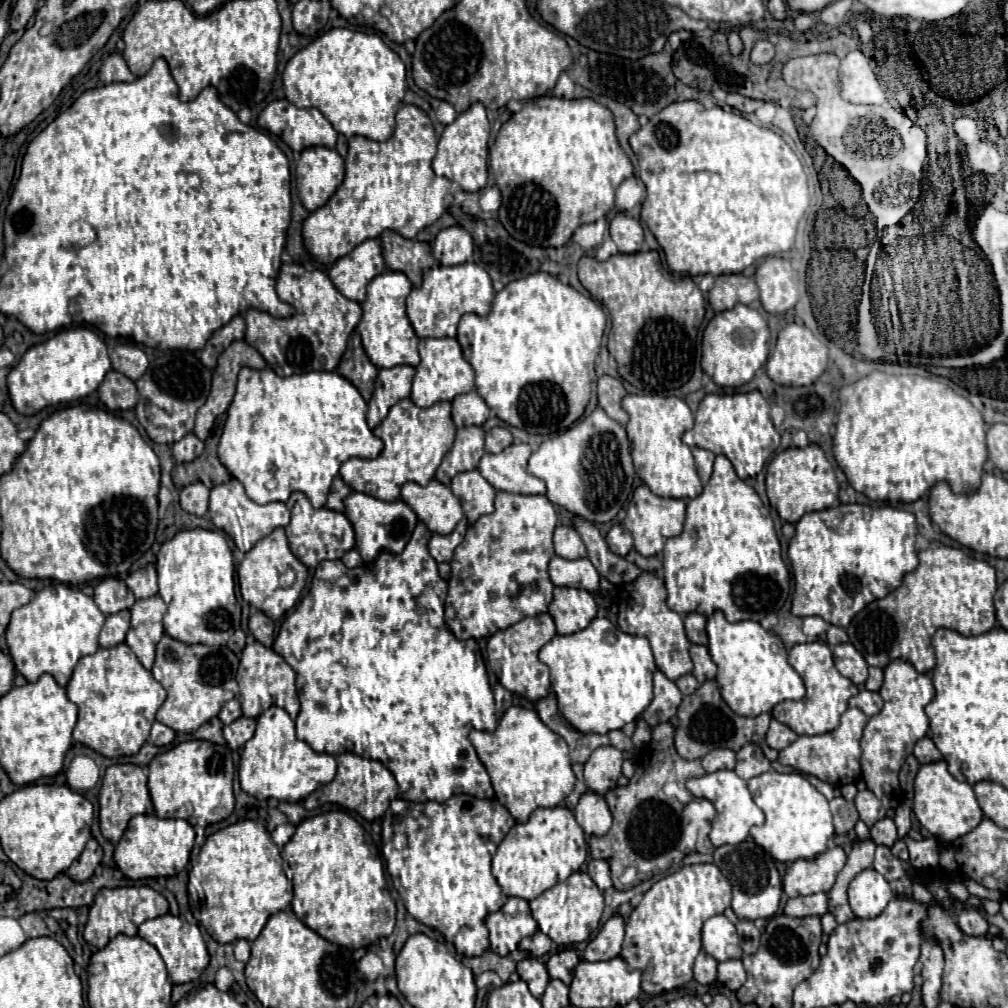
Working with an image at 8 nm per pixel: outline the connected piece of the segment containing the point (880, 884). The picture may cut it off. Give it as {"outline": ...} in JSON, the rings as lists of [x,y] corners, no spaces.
{"outline":[[[874,869],[858,873],[848,887],[848,901],[856,917],[868,919],[884,911],[888,901],[894,897],[888,881]]]}

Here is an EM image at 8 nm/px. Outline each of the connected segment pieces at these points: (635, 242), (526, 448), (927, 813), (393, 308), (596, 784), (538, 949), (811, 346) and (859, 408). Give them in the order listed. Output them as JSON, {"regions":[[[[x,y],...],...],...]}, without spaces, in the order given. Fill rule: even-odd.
{"regions":[[[[618,213],[610,221],[610,235],[618,247],[618,253],[632,255],[632,253],[640,253],[644,247],[644,231],[640,223],[626,213]]],[[[512,443],[498,455],[486,453],[480,459],[478,471],[488,483],[492,483],[496,491],[520,493],[520,495],[544,495],[546,491],[544,481],[532,477],[526,471],[530,453],[532,453],[530,445]]],[[[936,761],[922,765],[914,781],[914,815],[922,827],[926,827],[942,845],[950,845],[956,839],[964,837],[968,831],[976,829],[984,819],[982,809],[978,807],[972,785],[956,781],[948,769],[946,761]]],[[[386,271],[370,281],[368,297],[362,303],[362,319],[358,323],[358,333],[362,337],[362,345],[370,361],[380,367],[396,367],[396,365],[410,365],[416,367],[420,363],[418,355],[418,337],[406,317],[404,301],[410,295],[412,285],[408,277],[400,271]]],[[[598,747],[584,763],[584,783],[588,791],[606,795],[608,791],[616,789],[622,775],[622,761],[622,751],[616,747]]],[[[536,931],[532,937],[522,939],[518,947],[520,947],[522,951],[528,951],[532,957],[542,957],[542,955],[546,955],[546,953],[552,949],[552,941],[550,941],[544,933]]],[[[790,323],[778,333],[774,353],[768,357],[766,373],[768,377],[784,387],[802,387],[812,385],[828,367],[828,347],[818,341],[818,337],[804,325]]],[[[874,371],[840,389],[834,457],[846,473],[848,483],[872,501],[890,505],[912,503],[926,495],[938,481],[946,481],[956,495],[962,495],[980,487],[986,461],[986,423],[968,399],[960,397],[944,383],[920,375],[888,375]]]]}

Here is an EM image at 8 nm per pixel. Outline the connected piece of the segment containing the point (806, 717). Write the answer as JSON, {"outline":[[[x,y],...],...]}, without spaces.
{"outline":[[[822,641],[794,645],[788,651],[788,663],[802,677],[802,681],[806,685],[806,695],[800,701],[784,701],[784,703],[776,705],[772,709],[772,715],[780,723],[792,727],[792,731],[796,731],[798,735],[822,735],[822,733],[836,729],[840,715],[848,709],[848,699],[852,695],[856,695],[858,687],[850,679],[840,675],[840,671],[834,665],[834,659],[832,659],[832,649]]]}

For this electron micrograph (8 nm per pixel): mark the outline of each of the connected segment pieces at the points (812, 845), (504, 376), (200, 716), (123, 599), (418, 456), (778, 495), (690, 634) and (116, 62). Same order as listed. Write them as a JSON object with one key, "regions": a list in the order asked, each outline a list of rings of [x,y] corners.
{"regions":[[[[766,771],[748,781],[754,803],[766,813],[762,827],[752,827],[754,841],[782,863],[794,863],[796,859],[816,859],[828,849],[836,831],[832,825],[832,813],[828,799],[802,775],[782,775]]],[[[534,273],[526,279],[508,283],[492,301],[492,311],[486,317],[466,313],[458,323],[458,343],[464,359],[476,373],[476,391],[504,423],[524,429],[530,435],[560,435],[576,419],[582,417],[594,379],[594,363],[600,353],[606,315],[602,307],[572,289],[562,285],[548,273]]],[[[164,635],[156,647],[152,675],[168,691],[168,697],[156,713],[156,721],[180,733],[194,733],[202,723],[216,717],[224,703],[238,695],[238,683],[234,679],[236,669],[238,657],[228,647],[186,645]]],[[[104,579],[94,589],[94,603],[100,607],[104,615],[114,615],[124,609],[130,609],[134,603],[134,595],[126,589],[124,581],[120,579]]],[[[402,399],[376,427],[376,433],[384,441],[382,453],[376,459],[348,459],[340,467],[340,477],[354,491],[384,501],[396,501],[404,483],[414,481],[424,485],[432,481],[442,457],[452,449],[456,427],[450,417],[450,403],[436,403],[428,409],[420,409],[410,399]]],[[[810,443],[804,449],[790,447],[770,461],[766,469],[766,493],[780,519],[796,523],[804,511],[824,511],[824,507],[832,507],[838,499],[838,481],[824,451]]],[[[700,613],[686,615],[684,625],[686,625],[686,637],[690,639],[690,643],[696,643],[696,645],[706,645],[708,643],[706,617],[704,615],[700,615]]],[[[112,53],[108,59],[104,59],[98,77],[100,77],[100,81],[102,81],[104,85],[120,83],[120,81],[130,83],[130,81],[136,79],[136,77],[130,73],[130,69],[128,69],[126,61],[122,59],[122,55],[118,55],[118,53]]]]}

